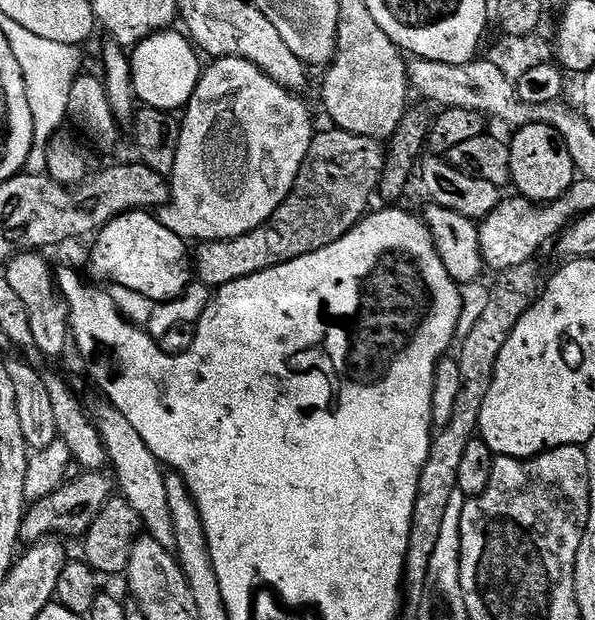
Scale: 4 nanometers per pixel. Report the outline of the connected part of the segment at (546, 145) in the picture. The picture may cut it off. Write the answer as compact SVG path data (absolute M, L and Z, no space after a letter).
M530 124L519 127L510 138L510 168L512 169L511 185L516 186L515 193L531 202L545 203L558 200L576 181L576 165L554 128L546 124Z

